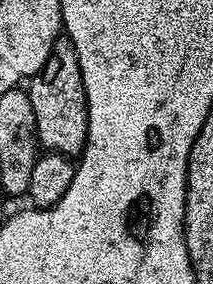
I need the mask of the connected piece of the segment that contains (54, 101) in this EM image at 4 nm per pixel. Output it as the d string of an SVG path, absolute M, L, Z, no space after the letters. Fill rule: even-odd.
M59 35L53 40L47 63L28 82L27 92L35 111L38 146L51 153L80 154L87 135L87 107L79 59L68 37Z

